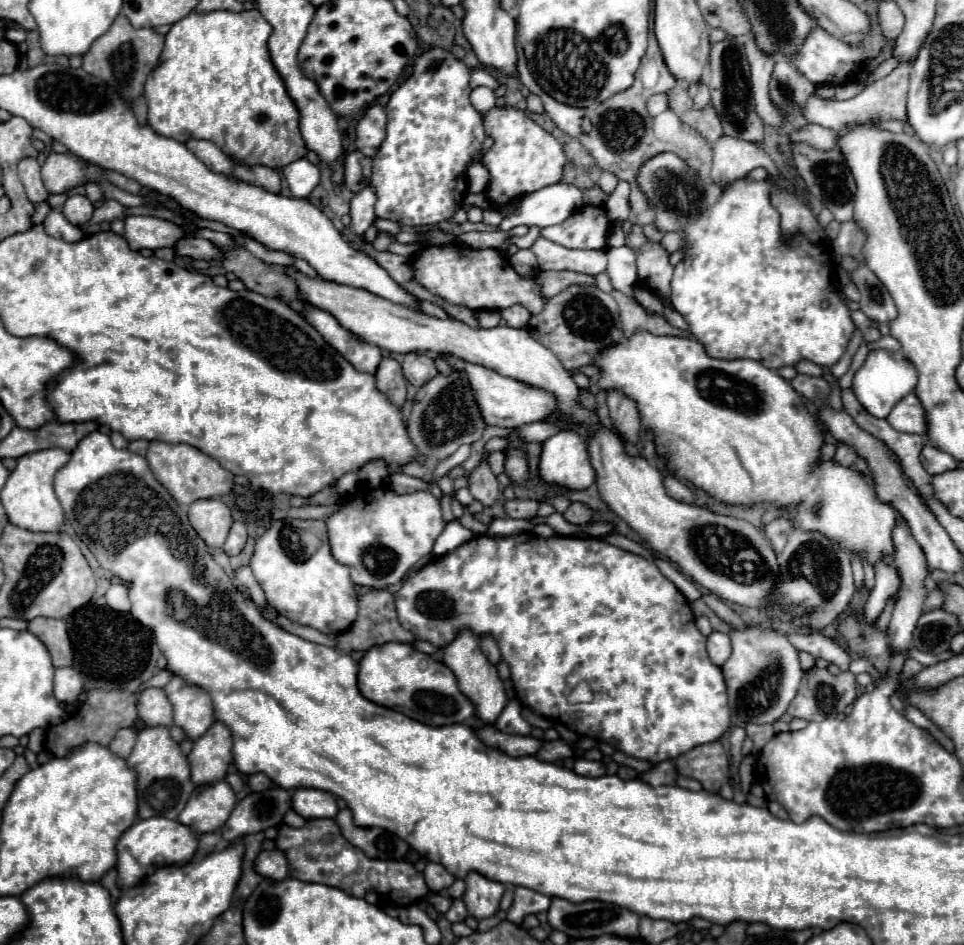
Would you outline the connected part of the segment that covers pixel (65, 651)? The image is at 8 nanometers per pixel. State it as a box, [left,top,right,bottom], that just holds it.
[28,617,72,667]

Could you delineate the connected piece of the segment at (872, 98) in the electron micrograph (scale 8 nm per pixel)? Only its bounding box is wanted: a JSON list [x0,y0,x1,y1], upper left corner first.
[804,61,914,135]

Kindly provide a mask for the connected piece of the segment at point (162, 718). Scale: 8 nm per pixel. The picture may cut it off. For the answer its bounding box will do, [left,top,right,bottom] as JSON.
[138,687,172,727]

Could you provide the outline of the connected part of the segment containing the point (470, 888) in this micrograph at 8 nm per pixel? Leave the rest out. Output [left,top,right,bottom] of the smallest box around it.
[462,871,504,919]

